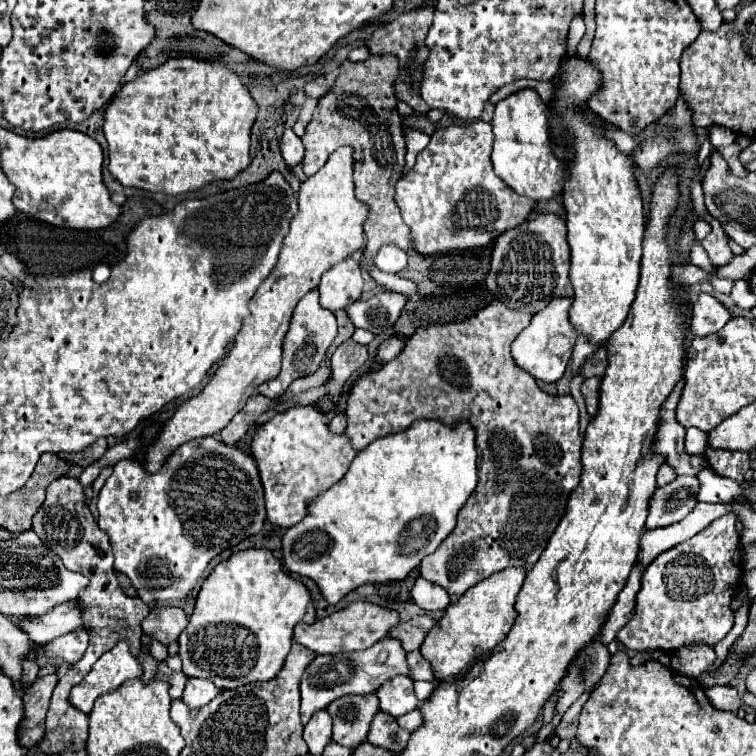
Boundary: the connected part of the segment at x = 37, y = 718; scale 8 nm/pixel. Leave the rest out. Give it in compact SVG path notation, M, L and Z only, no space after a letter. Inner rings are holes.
M56 674L36 678L22 696L24 702L24 720L22 720L22 730L20 730L20 744L24 748L36 746L42 736L44 736L44 720L50 704L52 690L58 682Z

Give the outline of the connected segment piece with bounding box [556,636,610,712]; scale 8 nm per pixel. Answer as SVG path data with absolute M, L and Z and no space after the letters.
M596 636L572 662L568 676L560 684L560 700L556 710L566 712L580 696L584 690L594 688L600 678L604 676L606 668L610 664L610 654L604 644L600 644L600 638Z

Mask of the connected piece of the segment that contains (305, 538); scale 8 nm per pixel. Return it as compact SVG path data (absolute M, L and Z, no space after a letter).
M418 420L410 428L406 428L398 434L388 434L384 438L374 440L370 446L366 446L364 450L360 450L356 454L356 458L352 460L348 472L344 474L344 478L340 482L336 482L330 490L326 490L318 500L308 502L308 514L302 518L302 522L298 522L286 530L286 534L282 536L282 566L284 566L284 570L292 576L296 574L296 576L306 576L306 578L314 580L320 588L320 594L324 596L324 600L328 604L338 604L346 594L350 594L352 590L356 590L364 584L386 584L386 582L404 580L422 562L422 558L436 552L436 548L442 544L442 540L454 530L458 510L466 504L468 496L476 488L476 480L478 480L476 460L478 460L478 454L476 454L474 430L470 430L470 426L466 422L462 422L456 430L454 428L450 430L448 426L444 426L438 420L436 422L434 420Z

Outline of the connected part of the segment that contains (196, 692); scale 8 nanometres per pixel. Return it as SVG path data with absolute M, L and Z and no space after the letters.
M190 678L186 682L186 690L184 690L184 698L182 702L190 708L202 708L206 706L208 702L212 702L222 690L216 688L212 682L208 680L202 680L202 678Z

